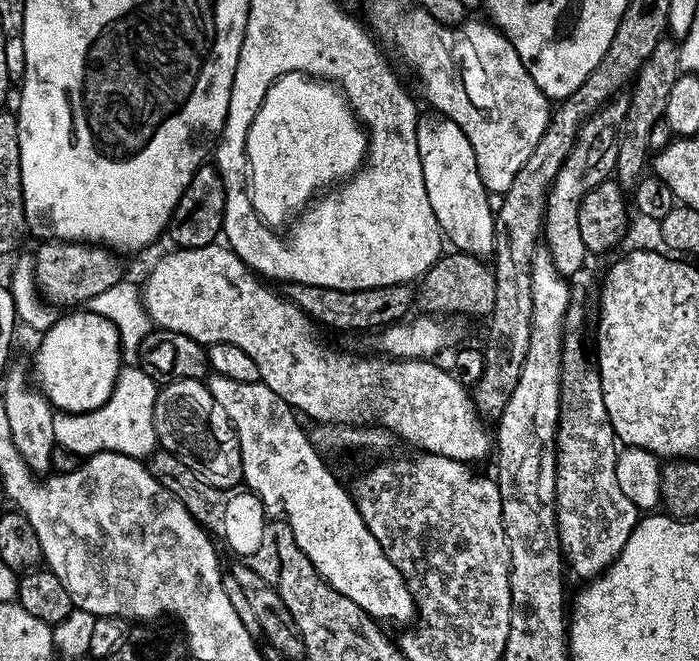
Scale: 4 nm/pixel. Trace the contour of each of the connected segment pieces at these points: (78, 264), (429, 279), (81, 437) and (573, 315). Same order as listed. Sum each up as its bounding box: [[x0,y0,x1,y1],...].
[[33,240,125,305],[414,250,496,318],[54,364,159,460],[556,287,638,582]]

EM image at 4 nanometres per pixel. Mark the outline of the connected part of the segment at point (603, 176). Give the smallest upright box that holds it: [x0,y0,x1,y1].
[542,95,627,278]

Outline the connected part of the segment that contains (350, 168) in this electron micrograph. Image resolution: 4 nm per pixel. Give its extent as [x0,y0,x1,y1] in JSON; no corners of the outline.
[246,72,368,230]

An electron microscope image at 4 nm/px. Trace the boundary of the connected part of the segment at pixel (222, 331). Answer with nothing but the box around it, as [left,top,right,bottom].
[142,242,494,462]

